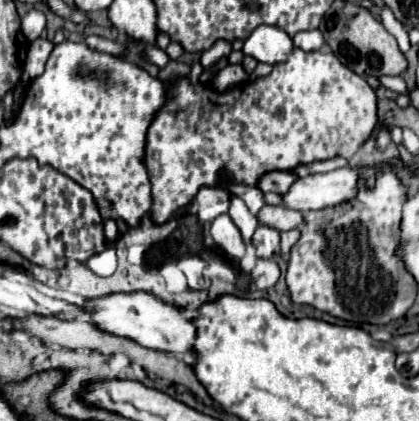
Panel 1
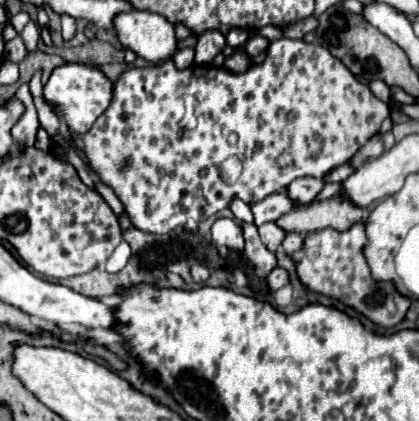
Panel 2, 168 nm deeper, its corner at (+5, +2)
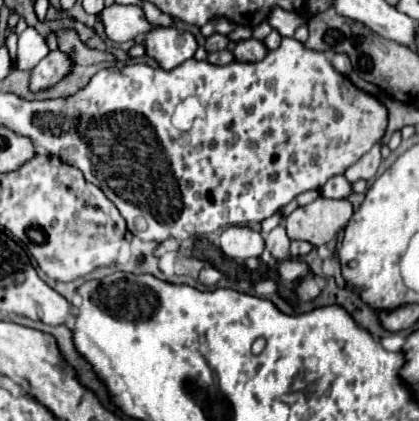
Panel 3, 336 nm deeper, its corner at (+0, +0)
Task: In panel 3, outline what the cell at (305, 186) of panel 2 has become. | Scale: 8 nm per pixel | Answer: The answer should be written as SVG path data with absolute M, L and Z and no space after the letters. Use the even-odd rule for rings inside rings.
M345 175L331 177L323 185L323 191L321 191L321 195L327 199L347 199L351 193L353 193L353 189L351 189L351 183L345 179Z

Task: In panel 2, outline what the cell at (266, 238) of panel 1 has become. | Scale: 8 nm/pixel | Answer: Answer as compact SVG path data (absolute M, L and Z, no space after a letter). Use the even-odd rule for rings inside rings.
M272 221L260 225L258 231L260 231L260 239L262 239L262 243L274 253L274 251L278 249L278 245L282 243L282 239L284 239L284 231L282 231L276 223L272 223Z

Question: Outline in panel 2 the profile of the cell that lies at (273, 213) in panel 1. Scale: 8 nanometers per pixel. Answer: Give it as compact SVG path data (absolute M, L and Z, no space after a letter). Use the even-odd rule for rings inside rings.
M332 197L320 203L314 203L310 207L300 207L284 213L280 219L276 219L276 225L280 225L284 231L296 231L296 233L310 233L316 229L348 229L356 221L360 221L366 215L366 209L354 207L350 201L342 197Z

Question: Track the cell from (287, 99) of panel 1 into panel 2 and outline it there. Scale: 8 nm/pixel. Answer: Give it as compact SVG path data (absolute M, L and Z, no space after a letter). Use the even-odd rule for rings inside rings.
M278 39L274 43L270 43L270 49L268 49L268 55L262 63L258 65L252 65L246 73L230 73L228 69L218 69L218 67L212 67L212 65L192 65L184 71L178 71L174 67L174 63L168 59L164 63L158 63L158 65L152 65L152 67L144 67L144 69L130 69L126 71L124 75L120 75L114 83L114 99L110 103L110 107L96 119L94 127L82 135L82 149L86 153L86 157L90 159L90 165L92 169L98 173L100 181L108 187L114 189L114 193L118 195L118 199L122 201L126 213L130 215L130 221L134 223L134 227L142 229L142 231L148 231L148 233L168 233L172 231L174 227L178 225L184 225L188 219L206 219L206 217L212 217L216 211L228 207L228 203L234 199L234 197L240 197L242 201L246 203L254 203L254 201L260 201L264 199L266 195L270 193L284 193L286 191L286 185L290 181L294 181L296 177L302 177L302 175L310 175L310 177L316 177L316 179L322 179L322 175L326 171L330 171L332 167L336 165L342 165L342 163L348 163L354 153L374 135L378 133L380 129L380 123L390 115L390 107L380 101L378 97L374 97L374 93L368 89L368 85L360 83L352 73L348 73L348 69L344 69L344 65L340 65L340 61L336 61L336 57L332 57L328 53L328 49L324 49L322 45L316 45L316 43L304 43L304 41L296 41L296 39ZM184 95L194 95L198 105L196 105L196 119L198 119L198 125L194 129L182 129L180 127L180 121L184 117ZM230 155L236 155L238 159L242 159L242 175L238 177L238 181L234 185L228 185L222 181L220 173L218 173L218 165L230 157Z

